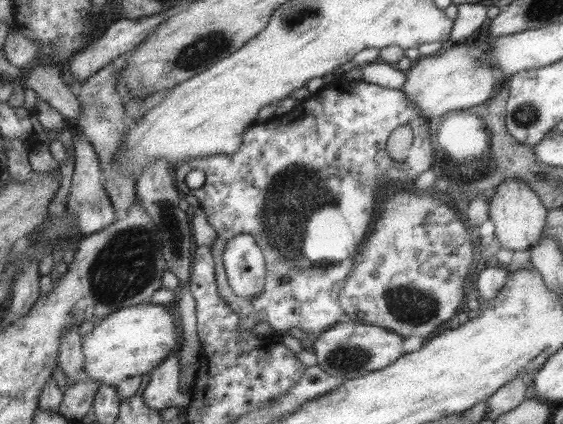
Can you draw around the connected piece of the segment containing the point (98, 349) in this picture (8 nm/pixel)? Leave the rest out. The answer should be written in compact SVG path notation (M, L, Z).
M143 302L129 308L120 309L104 317L104 319L96 323L90 332L83 335L81 347L84 355L84 366L76 375L76 380L90 378L92 382L115 387L122 380L132 376L144 376L144 374L148 374L148 372L157 368L162 360L173 350L179 350L179 343L181 341L180 322L172 310L172 305L164 306Z

